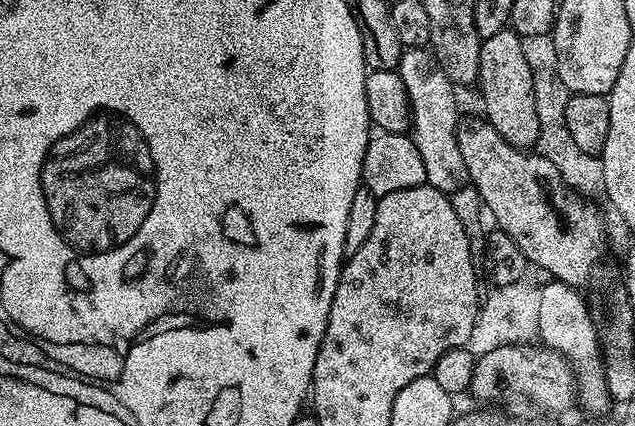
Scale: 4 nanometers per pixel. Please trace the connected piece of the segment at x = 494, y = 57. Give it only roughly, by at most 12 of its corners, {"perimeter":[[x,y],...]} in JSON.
{"perimeter":[[511,28],[484,39],[485,121],[507,144],[541,138],[526,43]]}

